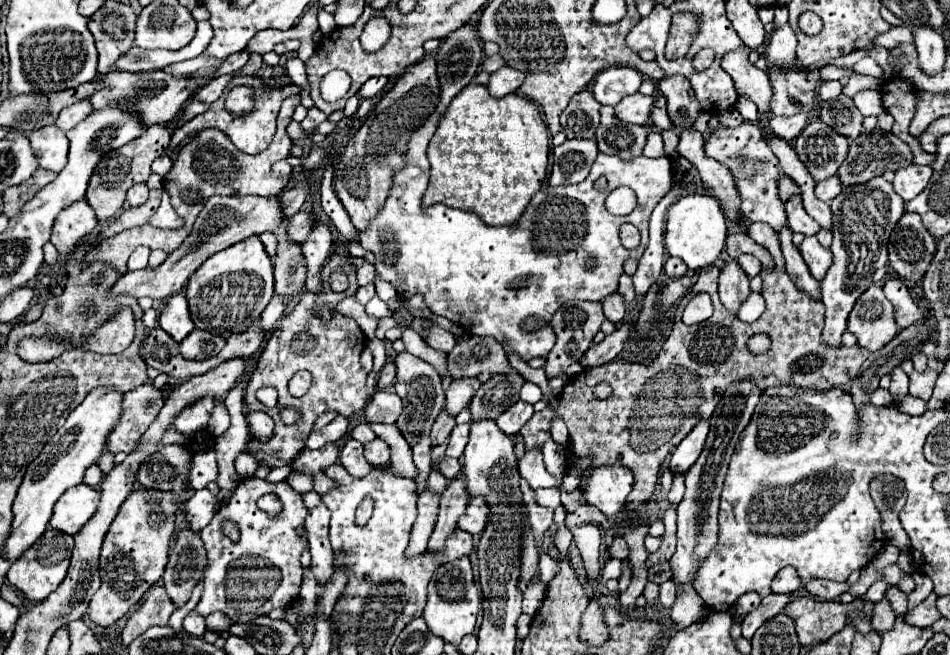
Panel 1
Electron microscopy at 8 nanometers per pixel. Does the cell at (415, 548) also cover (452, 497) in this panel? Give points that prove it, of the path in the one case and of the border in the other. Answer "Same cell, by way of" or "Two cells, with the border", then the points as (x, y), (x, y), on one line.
Two cells, with the border (427, 550), (430, 537), (432, 536), (437, 521), (437, 516), (439, 513), (439, 502), (441, 501), (441, 496)

